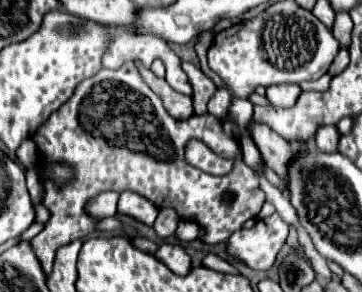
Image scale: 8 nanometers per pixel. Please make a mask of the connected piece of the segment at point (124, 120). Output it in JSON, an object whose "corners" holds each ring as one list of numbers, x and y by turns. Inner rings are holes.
{"corners":[[115,34,109,40,109,50,105,54,105,58,101,60,103,68,111,68,111,70,99,70,93,78,87,78,85,82,81,82,77,86,77,90,73,92,73,98,69,98,69,102,65,102,65,106,61,106,61,110,55,110,49,120,35,132,33,140,37,144,39,150,39,168,43,170,45,164,49,162,67,162,75,168,75,180,57,188,53,182,43,182,45,184,45,208,51,212,51,220,45,224,45,230,41,230,33,240,33,248,37,258,41,260,41,264,45,266,45,272,51,274,51,266,54,264,55,252,77,240,77,238,85,238,88,234,96,231,97,219,88,216,84,212,84,206,95,198,97,194,105,192,105,190,115,190,115,192,123,192,123,190,133,190,139,192,141,196,145,196,147,200,151,200,157,208,173,208,183,220,193,220,197,224,201,224,205,228,205,236,203,242,207,244,217,244,217,242,227,242,227,238,241,230,243,224,251,218,257,218,263,202,265,202,265,194,259,188,259,182,253,174,253,170,243,162,243,154,237,142,233,142,229,136,223,134,219,122,211,116,211,114,193,114,187,120,173,120,161,98,157,94,153,94,153,90,143,82,143,78,139,76,133,60,141,60,145,66,151,66,151,62,155,58,161,58,165,62,167,68,167,82,181,94,191,94,191,86,187,80,187,74,181,68,181,58,169,48,169,44,163,38,153,38,153,36,133,36,133,34],[191,138,199,138,203,140,213,152,217,152,219,156,227,156,231,158,233,170,227,176,209,176,203,174,203,170,193,168,185,162,183,158,183,146,187,140],[223,192,233,192,235,198,233,202,223,202]]}

